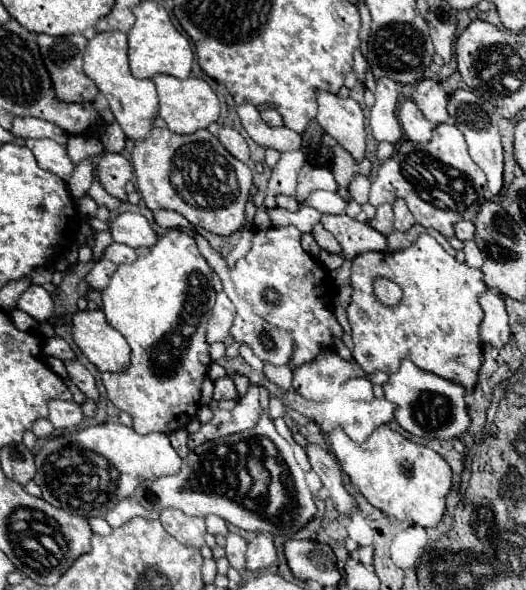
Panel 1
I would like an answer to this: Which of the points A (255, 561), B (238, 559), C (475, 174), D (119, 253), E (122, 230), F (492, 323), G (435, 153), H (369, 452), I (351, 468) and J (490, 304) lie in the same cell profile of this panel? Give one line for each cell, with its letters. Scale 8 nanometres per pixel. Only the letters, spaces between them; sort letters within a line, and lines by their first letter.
A
B
C G
D
E
F J
H I

